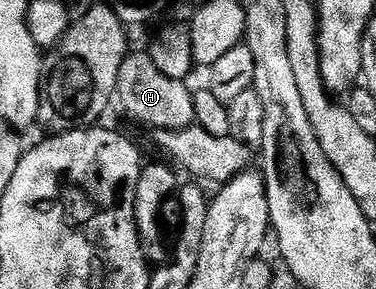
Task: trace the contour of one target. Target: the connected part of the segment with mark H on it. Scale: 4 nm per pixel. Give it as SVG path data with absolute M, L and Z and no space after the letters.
M130 52L125 55L117 77L116 97L121 97L121 106L137 122L146 122L159 130L186 130L196 123L195 104L192 89L185 82L171 80L171 76L163 76L159 68L151 60L147 52Z

